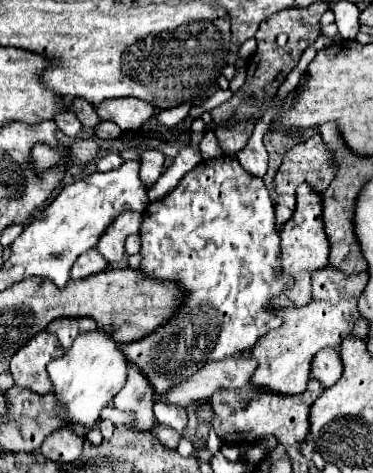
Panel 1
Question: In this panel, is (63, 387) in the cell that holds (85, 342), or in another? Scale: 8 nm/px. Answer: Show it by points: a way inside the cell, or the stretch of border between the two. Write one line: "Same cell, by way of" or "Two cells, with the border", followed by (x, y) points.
Same cell, by way of (65, 374)

